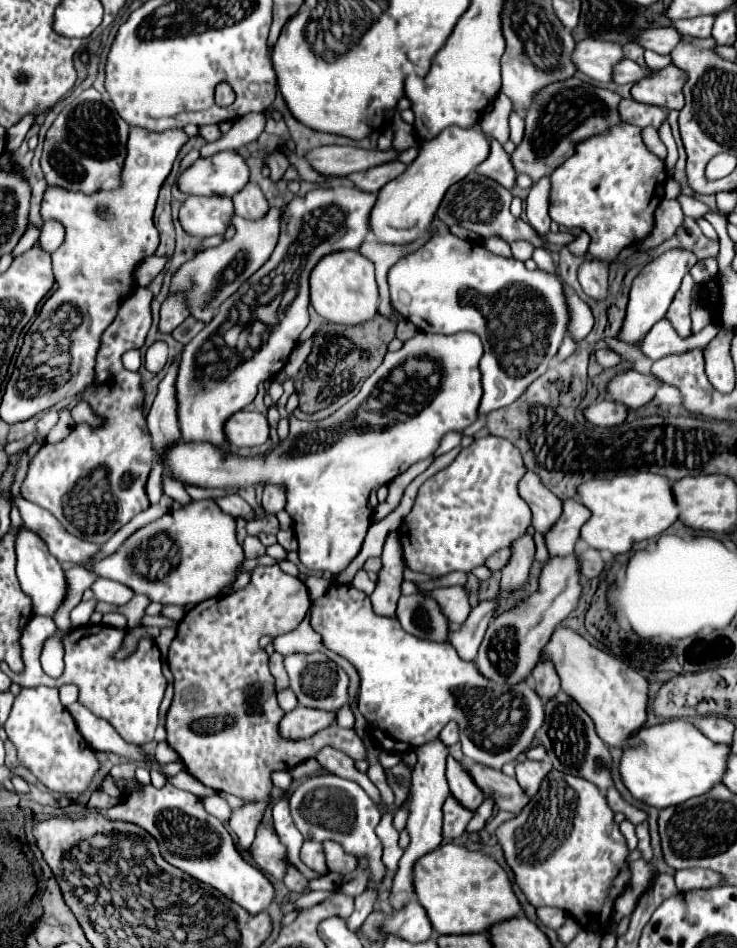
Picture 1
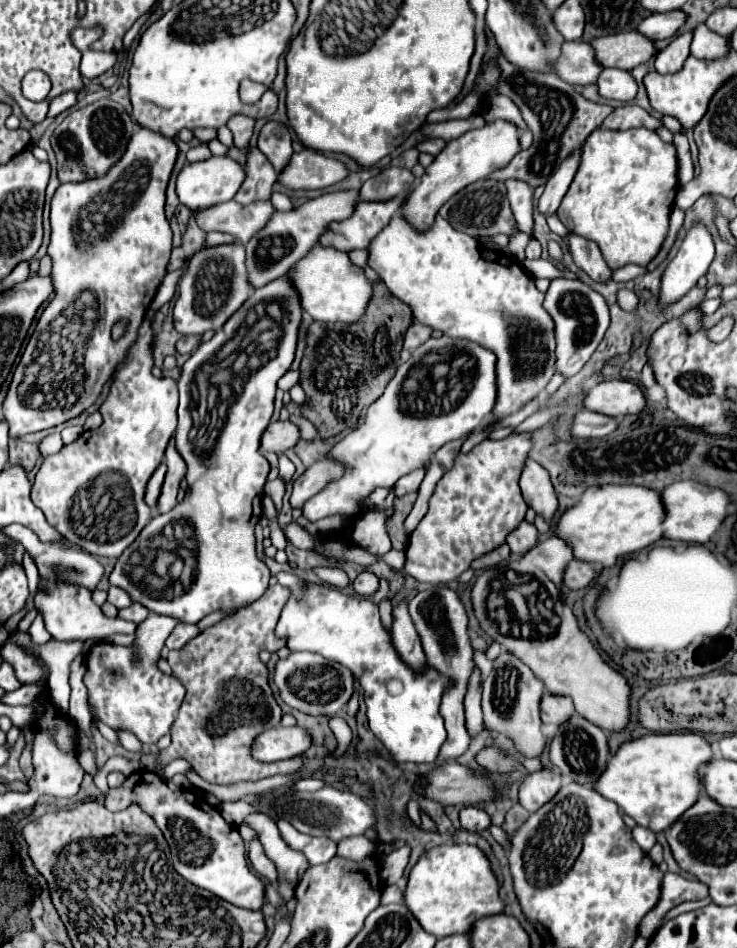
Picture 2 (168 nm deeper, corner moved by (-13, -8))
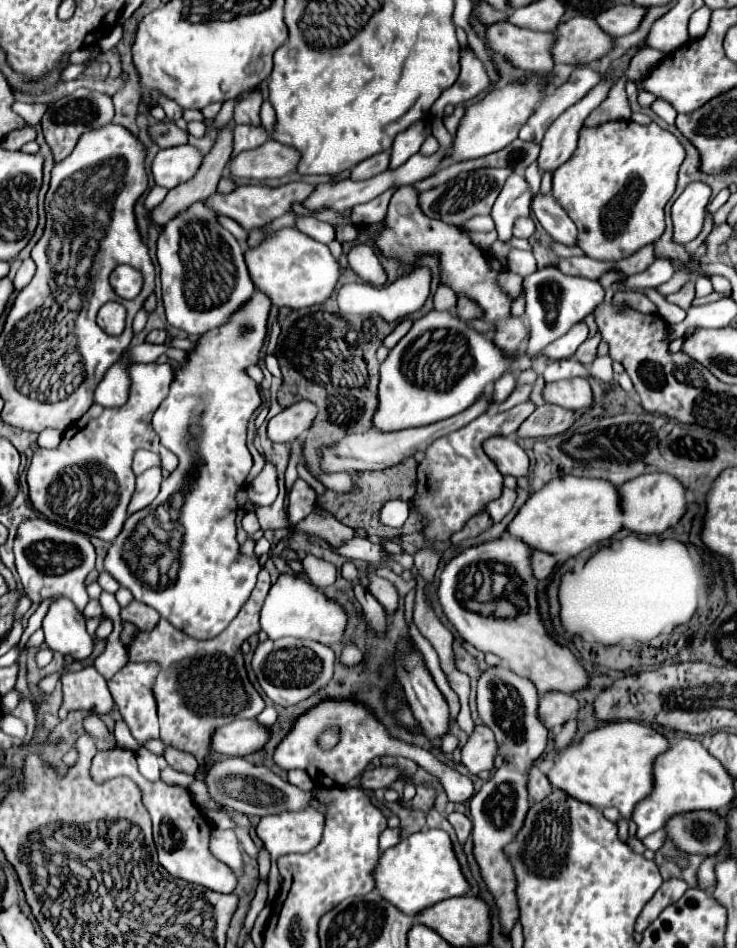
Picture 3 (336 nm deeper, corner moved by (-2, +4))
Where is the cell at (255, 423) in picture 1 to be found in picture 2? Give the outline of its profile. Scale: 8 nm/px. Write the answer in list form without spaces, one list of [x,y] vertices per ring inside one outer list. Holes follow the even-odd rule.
[[[276,421],[270,423],[266,427],[266,431],[262,433],[262,441],[260,441],[260,451],[272,451],[276,455],[288,451],[290,447],[296,445],[296,441],[300,439],[300,431],[292,421]]]

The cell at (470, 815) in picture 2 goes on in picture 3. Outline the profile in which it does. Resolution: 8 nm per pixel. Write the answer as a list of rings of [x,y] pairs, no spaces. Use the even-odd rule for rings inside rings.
[[[453,811],[447,819],[449,819],[449,823],[453,825],[453,829],[455,829],[455,833],[457,833],[459,843],[463,845],[463,843],[467,841],[469,833],[471,833],[471,821],[469,821],[469,817],[467,817],[467,815],[463,815],[463,813],[459,813],[459,811]]]

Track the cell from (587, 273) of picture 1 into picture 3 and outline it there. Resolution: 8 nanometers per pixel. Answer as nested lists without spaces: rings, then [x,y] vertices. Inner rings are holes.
[[[537,193],[533,197],[531,209],[533,209],[533,215],[537,217],[537,221],[541,223],[541,227],[555,241],[559,241],[563,245],[575,245],[577,227],[551,193]]]

